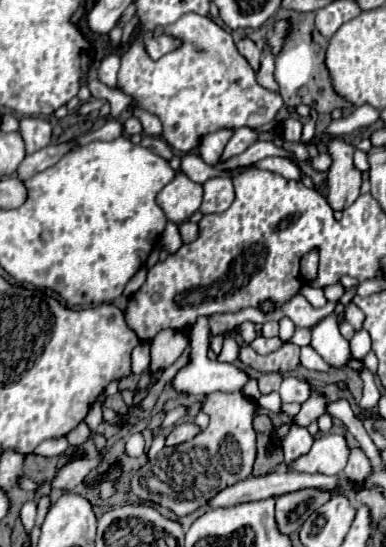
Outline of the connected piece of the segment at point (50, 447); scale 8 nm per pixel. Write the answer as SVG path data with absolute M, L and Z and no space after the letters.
M66 437L45 440L35 450L35 453L45 457L59 457L69 448Z

